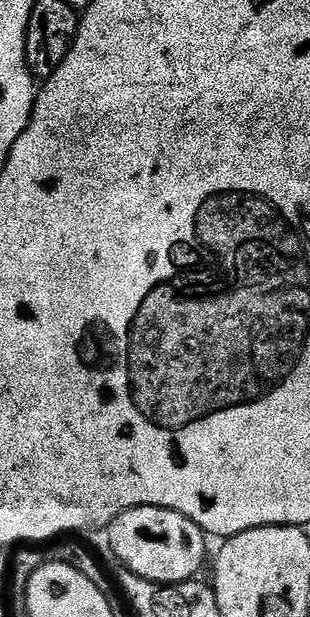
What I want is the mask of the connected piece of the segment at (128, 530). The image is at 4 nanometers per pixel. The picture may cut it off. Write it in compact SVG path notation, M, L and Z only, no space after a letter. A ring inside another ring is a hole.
M159 506L132 508L116 516L108 527L110 546L121 565L137 577L159 583L189 582L199 577L206 562L207 535L192 520L180 512Z

